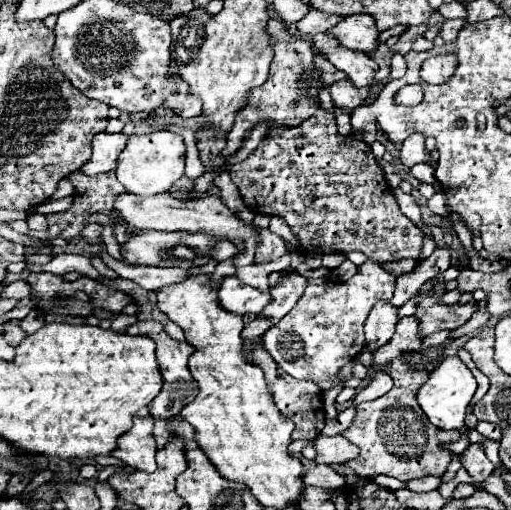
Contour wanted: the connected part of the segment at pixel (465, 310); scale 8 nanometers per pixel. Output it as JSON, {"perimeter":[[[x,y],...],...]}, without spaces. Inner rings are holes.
{"perimeter":[[[435,283],[433,293],[423,297],[417,303],[415,319],[419,321],[419,337],[427,337],[427,335],[431,335],[435,331],[443,331],[443,329],[457,329],[457,327],[465,325],[471,319],[471,315],[475,313],[477,301],[469,301],[465,305],[441,303],[441,295],[445,291],[447,291],[445,283]]]}

